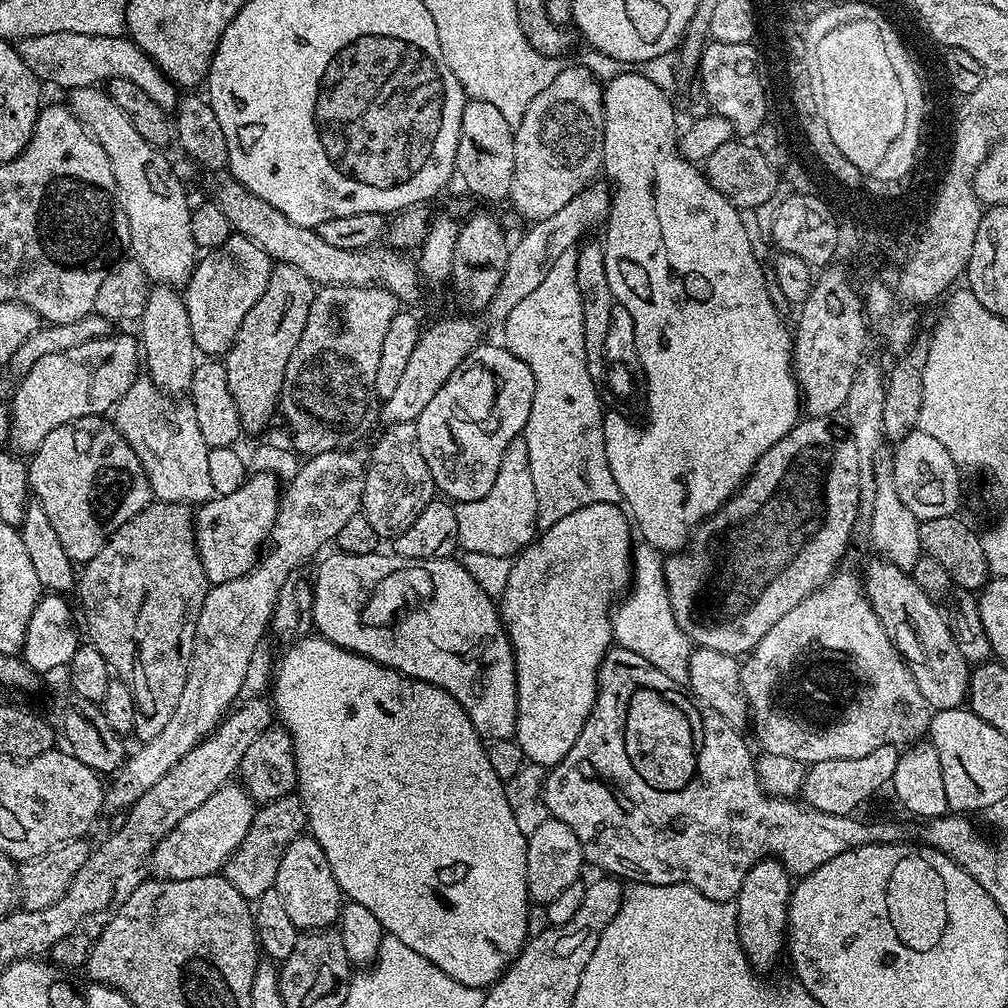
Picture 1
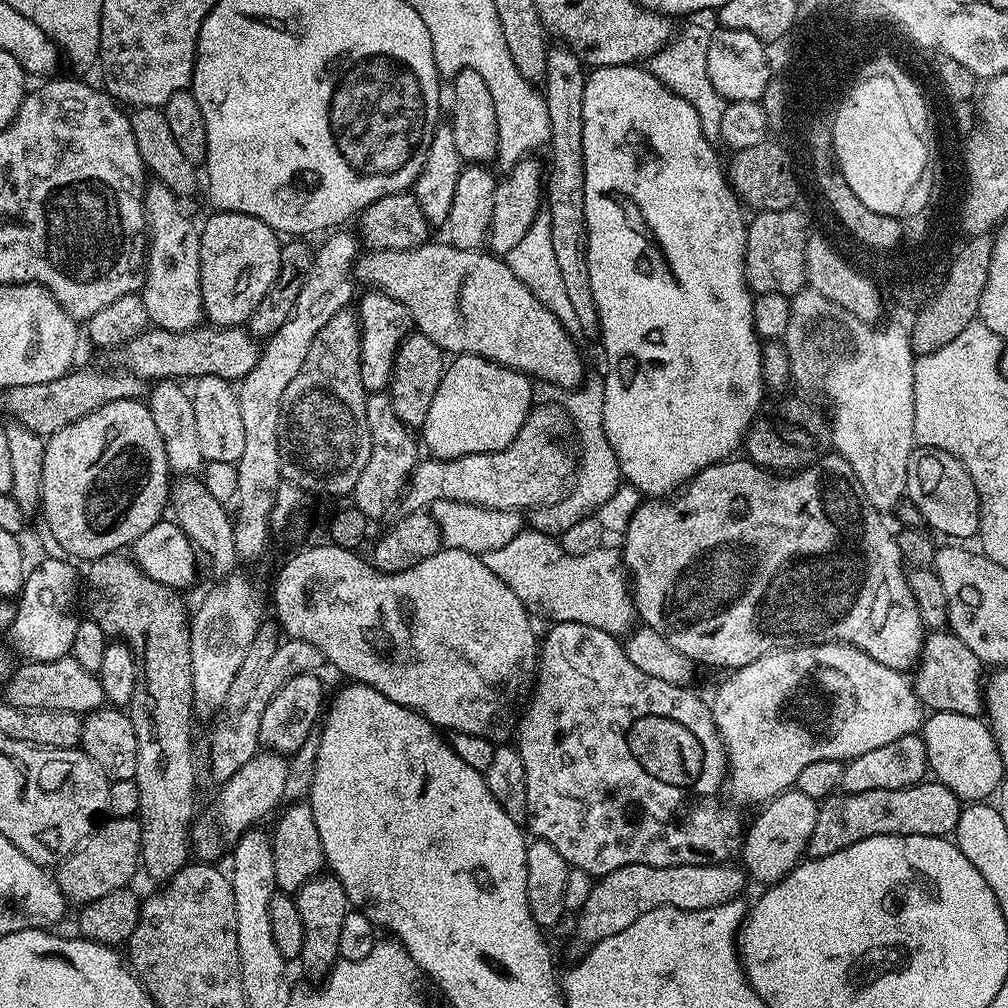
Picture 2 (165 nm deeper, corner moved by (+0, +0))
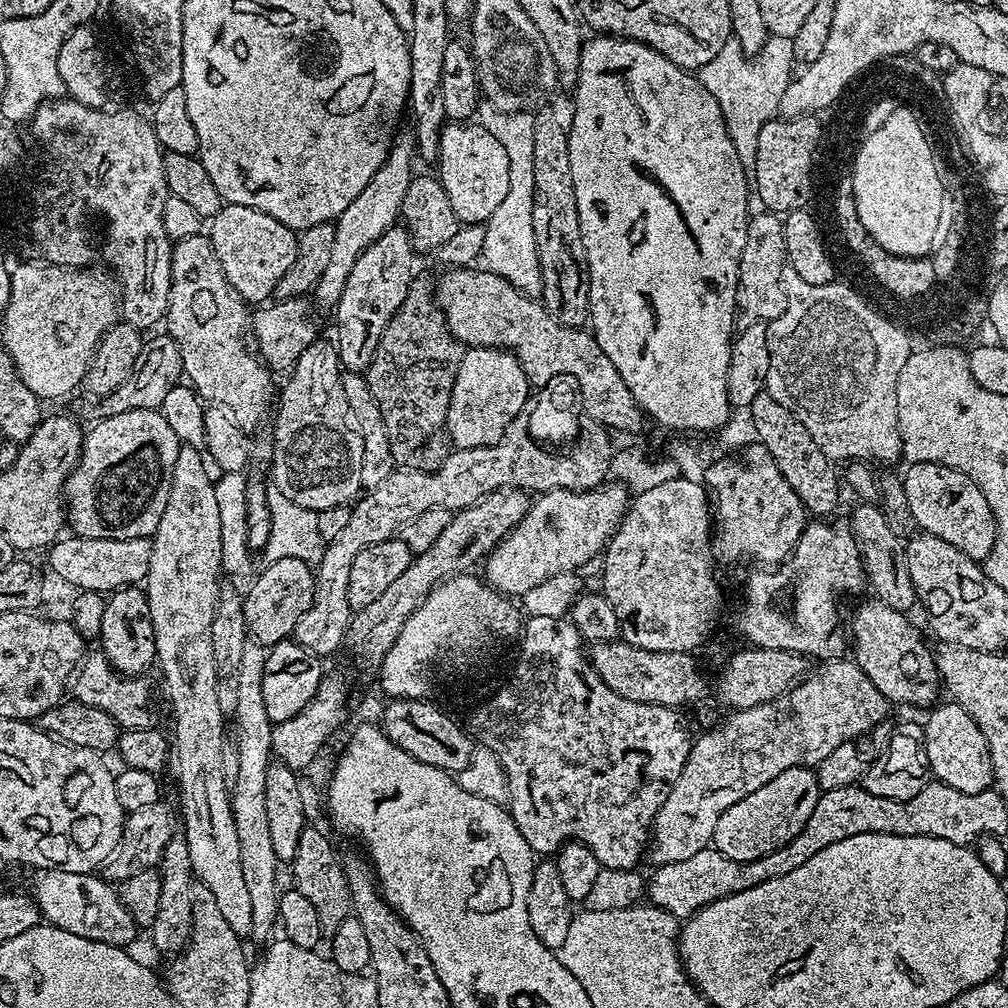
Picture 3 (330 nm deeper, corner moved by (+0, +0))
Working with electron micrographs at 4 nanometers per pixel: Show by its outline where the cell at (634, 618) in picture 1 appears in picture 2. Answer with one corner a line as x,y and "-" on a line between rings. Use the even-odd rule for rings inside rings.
522,528
499,550
481,553
484,566
517,594
531,615
546,616
553,623
580,622
615,636
627,633
635,619
623,553
616,547
600,546
580,555
568,552
557,537

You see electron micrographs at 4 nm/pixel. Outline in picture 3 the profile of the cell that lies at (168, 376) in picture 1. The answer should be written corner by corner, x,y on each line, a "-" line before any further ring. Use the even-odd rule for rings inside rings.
182,446
178,458
174,458
166,510
162,522
158,522
155,536
151,537
146,595
150,622
154,626
156,664
164,675
168,704
176,719
174,760
176,756
182,835
190,850
195,879
214,894
214,902
218,902
218,911
226,918
230,930
244,938
252,930
250,894
242,879
232,800
221,777
220,751
222,738
226,735
226,714
218,706
214,650
210,647
216,595
222,587
222,528
218,522
218,498
214,498
216,485
213,477
208,477
210,469
202,466
200,454
199,447

